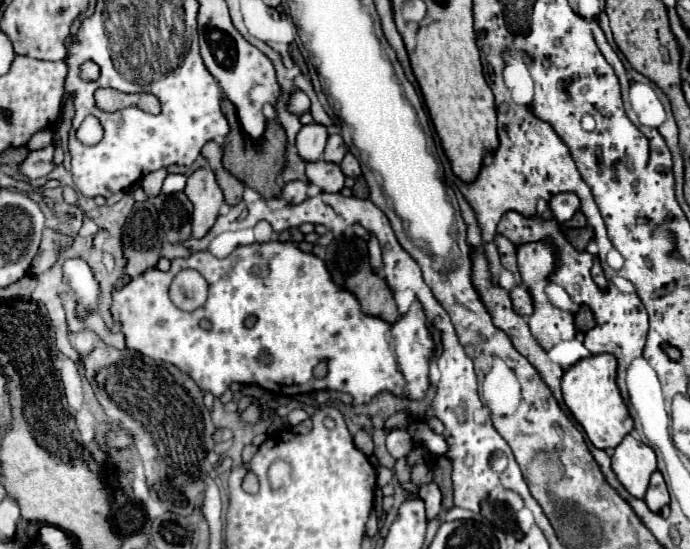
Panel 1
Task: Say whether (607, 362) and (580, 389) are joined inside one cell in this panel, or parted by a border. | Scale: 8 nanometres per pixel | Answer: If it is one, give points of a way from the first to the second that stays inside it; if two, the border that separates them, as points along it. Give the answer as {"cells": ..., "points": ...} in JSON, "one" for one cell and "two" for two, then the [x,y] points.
{"cells":"one","points":[[592,375]]}

